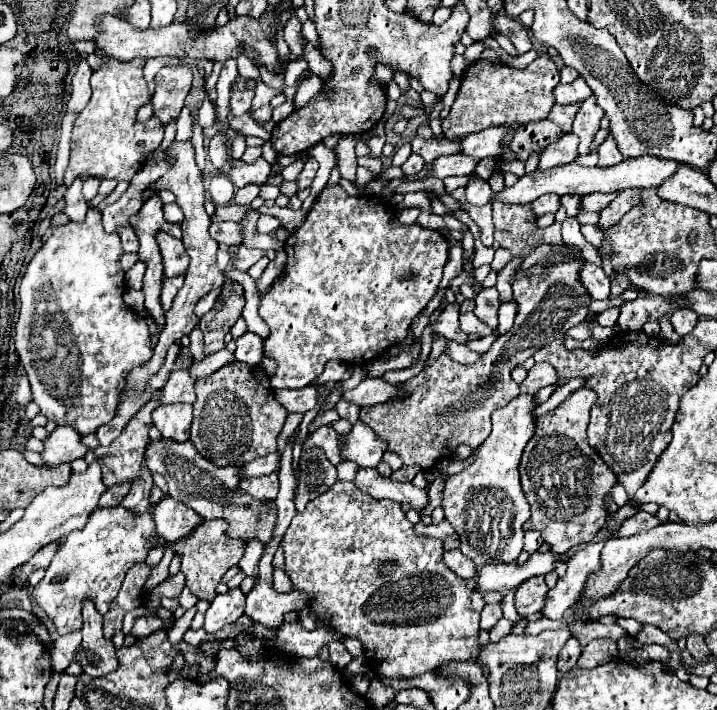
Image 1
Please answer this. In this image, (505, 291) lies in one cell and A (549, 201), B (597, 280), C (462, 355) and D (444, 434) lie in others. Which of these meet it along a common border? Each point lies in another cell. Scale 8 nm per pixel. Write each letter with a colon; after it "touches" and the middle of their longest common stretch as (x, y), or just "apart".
A: apart
B: apart
C: apart
D: touches (511, 282)

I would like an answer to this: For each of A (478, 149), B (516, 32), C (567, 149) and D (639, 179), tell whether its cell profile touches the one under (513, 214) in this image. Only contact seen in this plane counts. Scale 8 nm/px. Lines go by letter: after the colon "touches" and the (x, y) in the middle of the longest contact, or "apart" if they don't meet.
A: apart
B: apart
C: apart
D: touches (510, 203)

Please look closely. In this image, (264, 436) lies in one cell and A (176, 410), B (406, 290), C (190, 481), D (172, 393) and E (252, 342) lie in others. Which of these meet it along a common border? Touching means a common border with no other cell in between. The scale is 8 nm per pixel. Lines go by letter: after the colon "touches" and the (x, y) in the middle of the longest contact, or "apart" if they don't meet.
A: touches (190, 423)
B: touches (271, 384)
C: touches (209, 458)
D: touches (194, 391)
E: touches (247, 363)

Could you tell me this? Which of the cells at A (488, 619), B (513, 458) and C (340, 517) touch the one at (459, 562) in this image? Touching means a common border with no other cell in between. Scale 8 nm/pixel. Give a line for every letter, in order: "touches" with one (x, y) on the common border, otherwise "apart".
A: apart
B: touches (468, 558)
C: touches (449, 567)

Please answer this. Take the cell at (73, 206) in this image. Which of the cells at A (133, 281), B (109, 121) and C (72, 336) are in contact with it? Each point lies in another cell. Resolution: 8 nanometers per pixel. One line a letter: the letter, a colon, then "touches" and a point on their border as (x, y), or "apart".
A: apart
B: touches (74, 179)
C: touches (84, 217)

